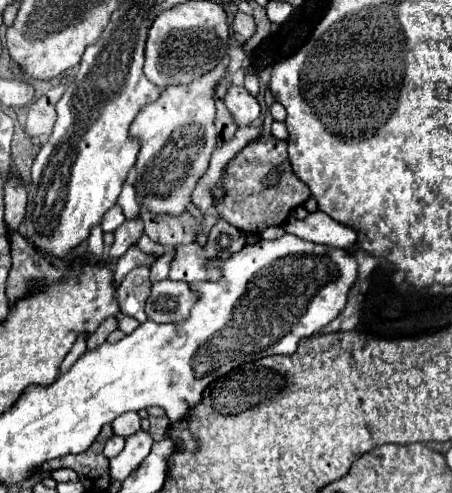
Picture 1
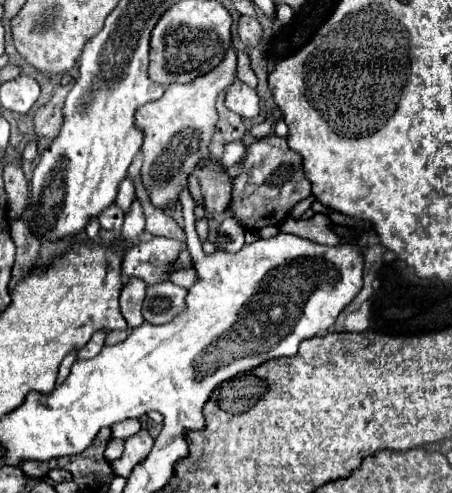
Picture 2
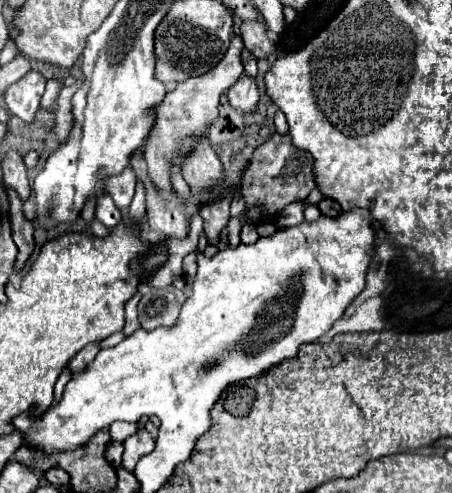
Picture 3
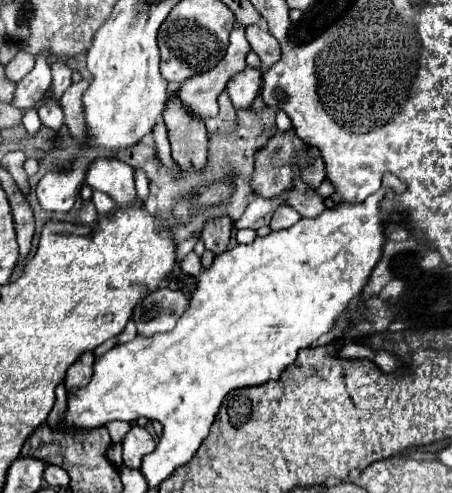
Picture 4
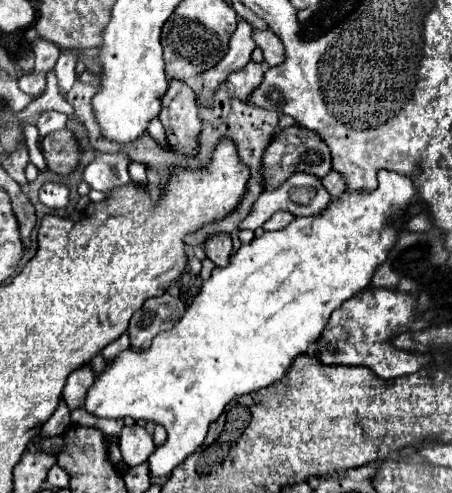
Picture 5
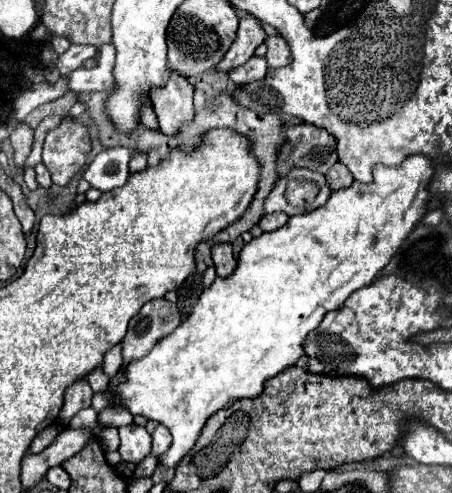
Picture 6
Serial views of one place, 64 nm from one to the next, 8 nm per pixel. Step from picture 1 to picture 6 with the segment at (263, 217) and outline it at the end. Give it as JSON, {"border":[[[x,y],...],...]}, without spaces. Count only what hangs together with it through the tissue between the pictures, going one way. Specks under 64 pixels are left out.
{"border":[[[298,124],[284,126],[284,132],[286,142],[280,146],[276,162],[278,178],[284,178],[292,168],[308,168],[328,174],[328,170],[338,162],[336,142],[326,130]]]}

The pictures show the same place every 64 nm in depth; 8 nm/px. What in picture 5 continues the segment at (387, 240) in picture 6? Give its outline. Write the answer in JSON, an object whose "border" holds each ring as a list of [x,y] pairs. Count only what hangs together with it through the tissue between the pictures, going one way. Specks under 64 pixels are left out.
{"border":[[[380,170],[378,188],[368,194],[342,194],[338,202],[316,216],[296,218],[278,232],[264,232],[250,244],[242,244],[230,256],[226,268],[214,268],[212,276],[202,284],[200,292],[186,308],[186,314],[170,330],[158,334],[144,350],[126,348],[96,376],[92,388],[86,392],[84,410],[98,418],[144,418],[162,424],[168,432],[166,442],[148,456],[150,476],[170,476],[196,448],[204,442],[208,424],[214,422],[224,406],[242,394],[252,394],[260,388],[284,378],[296,356],[310,350],[310,346],[324,332],[330,314],[346,300],[362,292],[374,270],[386,260],[390,248],[396,244],[402,212],[416,200],[414,182],[408,176]]]}

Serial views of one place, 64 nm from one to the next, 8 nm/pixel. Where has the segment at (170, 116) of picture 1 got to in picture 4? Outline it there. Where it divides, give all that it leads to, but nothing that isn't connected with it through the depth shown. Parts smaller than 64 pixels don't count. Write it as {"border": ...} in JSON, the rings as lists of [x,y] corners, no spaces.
{"border":[[[234,28],[232,34],[230,34],[230,46],[228,46],[228,50],[226,50],[226,56],[224,56],[212,70],[208,70],[208,72],[204,72],[204,74],[198,74],[198,76],[192,76],[192,78],[188,78],[188,80],[182,82],[182,86],[176,90],[176,96],[180,98],[180,102],[182,102],[184,106],[190,108],[190,114],[192,114],[194,118],[204,120],[204,118],[208,118],[208,116],[216,116],[216,114],[218,114],[218,96],[220,96],[220,92],[226,88],[228,80],[230,80],[234,74],[238,74],[238,72],[242,72],[242,70],[246,68],[244,58],[246,58],[248,52],[250,52],[250,44],[248,44],[248,40],[246,40],[246,36],[244,36],[244,28]]]}

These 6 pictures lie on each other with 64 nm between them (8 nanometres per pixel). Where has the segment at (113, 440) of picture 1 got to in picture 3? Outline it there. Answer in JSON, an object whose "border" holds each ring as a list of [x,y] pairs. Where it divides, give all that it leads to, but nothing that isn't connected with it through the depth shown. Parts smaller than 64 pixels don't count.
{"border":[[[110,442],[108,450],[106,450],[106,460],[110,464],[120,464],[122,462],[122,444],[120,442]]]}

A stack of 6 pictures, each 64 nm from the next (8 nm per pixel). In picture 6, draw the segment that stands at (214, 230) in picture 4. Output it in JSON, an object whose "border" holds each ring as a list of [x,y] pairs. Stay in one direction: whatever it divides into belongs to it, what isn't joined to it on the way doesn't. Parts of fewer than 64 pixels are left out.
{"border":[[[214,244],[212,246],[212,260],[214,260],[218,276],[232,274],[232,268],[236,268],[236,260],[232,256],[232,244]]]}

